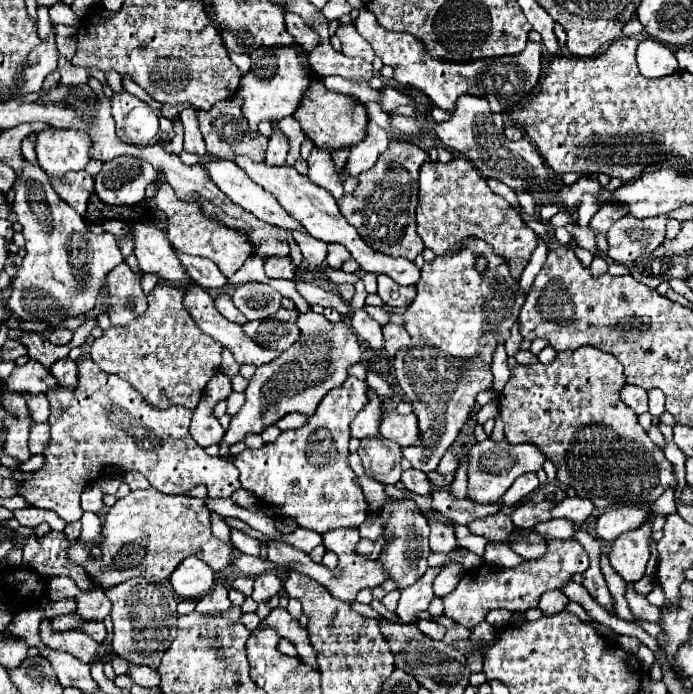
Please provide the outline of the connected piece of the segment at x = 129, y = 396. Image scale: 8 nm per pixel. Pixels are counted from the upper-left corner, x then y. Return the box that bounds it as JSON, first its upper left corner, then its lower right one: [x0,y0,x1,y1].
[18,357,242,521]

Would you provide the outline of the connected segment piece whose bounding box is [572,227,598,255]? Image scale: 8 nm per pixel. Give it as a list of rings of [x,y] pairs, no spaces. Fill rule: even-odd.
[[[574,227],[574,235],[572,235],[580,247],[592,251],[594,255],[598,253],[598,247],[596,247],[596,239],[594,239],[594,233],[588,229],[588,227]]]

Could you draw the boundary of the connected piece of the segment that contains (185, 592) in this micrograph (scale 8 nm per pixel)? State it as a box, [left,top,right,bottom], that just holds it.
[170,557,214,599]

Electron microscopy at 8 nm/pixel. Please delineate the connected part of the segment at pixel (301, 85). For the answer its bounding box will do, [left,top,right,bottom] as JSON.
[240,47,310,131]

